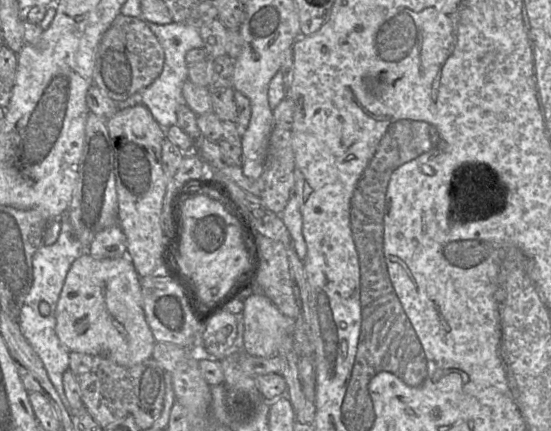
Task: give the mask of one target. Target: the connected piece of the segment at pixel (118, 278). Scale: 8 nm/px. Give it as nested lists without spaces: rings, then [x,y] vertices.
[[[84,253],[71,265],[56,303],[56,334],[70,352],[98,355],[131,367],[152,358],[157,343],[142,307],[141,278],[128,256],[108,259]]]

